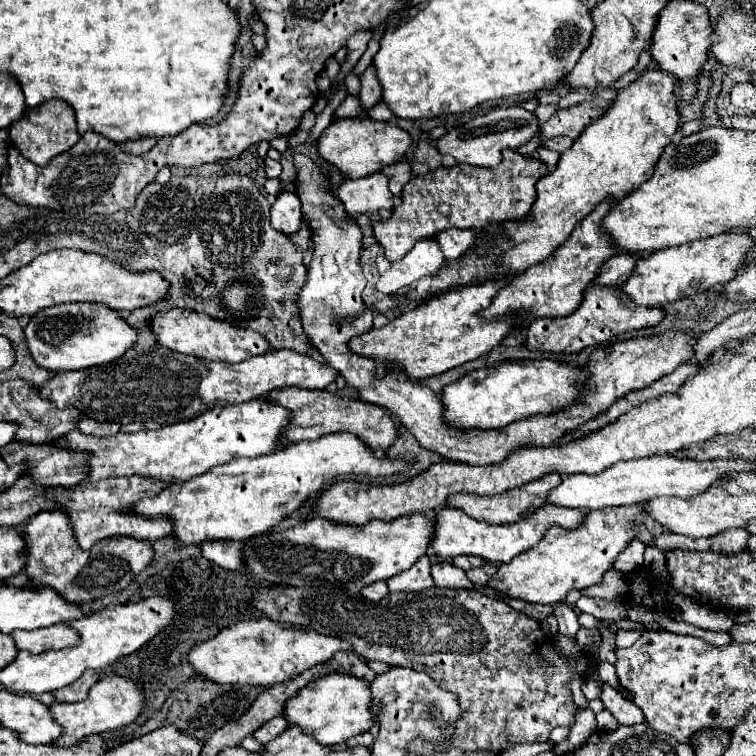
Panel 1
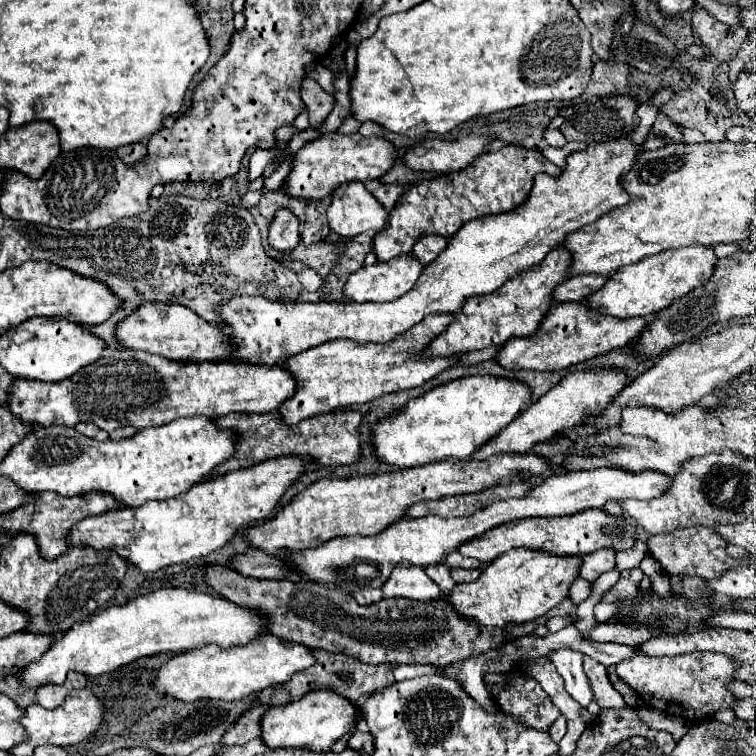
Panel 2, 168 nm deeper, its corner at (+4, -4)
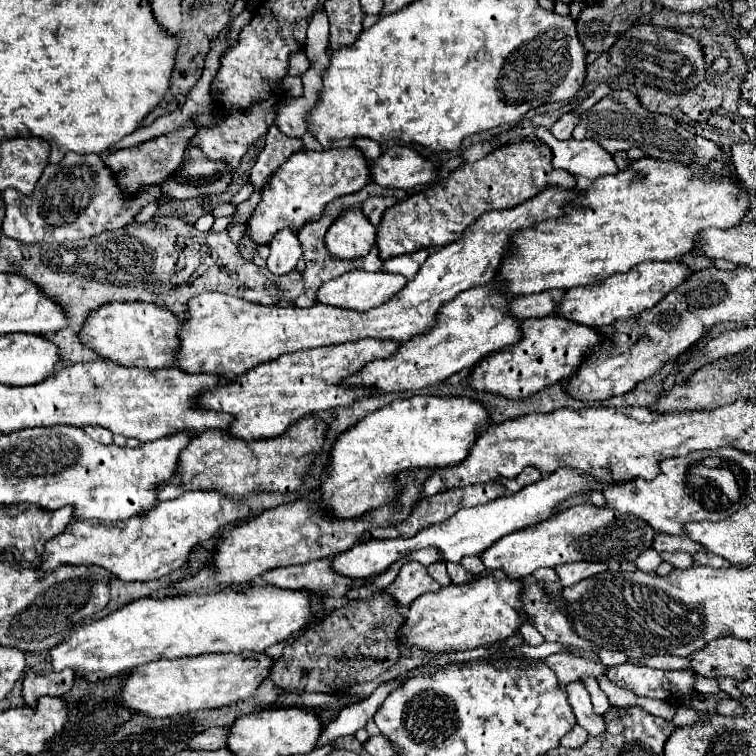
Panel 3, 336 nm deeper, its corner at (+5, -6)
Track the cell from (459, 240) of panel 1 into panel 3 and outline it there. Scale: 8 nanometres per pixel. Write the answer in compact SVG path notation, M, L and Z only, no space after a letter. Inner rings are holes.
M422 248L422 250L416 250L414 254L402 254L402 256L394 256L390 260L384 262L384 270L386 272L394 272L394 274L402 274L406 276L408 280L412 280L418 272L418 268L424 264L424 260L430 256L430 250L428 248Z

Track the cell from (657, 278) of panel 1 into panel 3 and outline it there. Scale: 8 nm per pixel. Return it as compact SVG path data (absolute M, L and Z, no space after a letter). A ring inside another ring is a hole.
M642 262L624 274L616 274L602 284L592 284L586 288L572 288L566 292L556 314L576 320L586 326L608 326L616 320L640 316L646 308L652 308L662 300L662 296L670 294L678 284L682 284L690 276L690 268L684 262Z

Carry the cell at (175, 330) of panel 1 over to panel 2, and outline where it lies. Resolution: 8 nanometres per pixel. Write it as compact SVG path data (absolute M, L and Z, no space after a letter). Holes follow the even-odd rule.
M145 302L137 310L133 310L127 318L123 318L115 328L115 340L131 350L143 350L151 354L159 354L173 362L207 362L207 360L227 360L233 354L229 338L221 340L221 328L211 326L203 318L199 318L193 310L187 310L179 304L159 304Z

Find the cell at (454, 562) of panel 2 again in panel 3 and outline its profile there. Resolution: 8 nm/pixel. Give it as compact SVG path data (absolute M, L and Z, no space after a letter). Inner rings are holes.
M464 556L464 558L460 560L460 564L462 564L468 572L472 572L474 576L480 576L480 574L486 572L486 566L482 564L482 560L480 560L478 556Z

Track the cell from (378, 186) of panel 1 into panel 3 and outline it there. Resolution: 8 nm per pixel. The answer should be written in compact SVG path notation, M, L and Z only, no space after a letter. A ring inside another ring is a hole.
M348 208L326 232L326 248L332 256L350 260L368 254L376 240L376 228L366 220L360 208Z

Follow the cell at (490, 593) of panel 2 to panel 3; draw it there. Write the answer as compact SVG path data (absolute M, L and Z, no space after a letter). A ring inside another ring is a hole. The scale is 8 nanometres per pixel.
M502 570L478 576L468 584L444 586L438 592L430 592L414 600L406 620L402 624L400 644L430 654L470 650L478 646L492 646L518 632L526 622L526 612L522 610L524 582L512 580Z

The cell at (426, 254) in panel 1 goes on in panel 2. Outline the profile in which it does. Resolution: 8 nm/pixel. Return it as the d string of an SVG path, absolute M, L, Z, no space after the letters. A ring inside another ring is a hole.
M405 254L389 262L363 266L345 282L345 298L351 302L389 302L413 288L423 264Z

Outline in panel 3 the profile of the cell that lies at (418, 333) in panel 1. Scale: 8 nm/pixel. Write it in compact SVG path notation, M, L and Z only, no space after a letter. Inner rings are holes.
M366 338L358 342L332 344L332 346L292 352L292 354L280 356L278 360L272 360L270 364L260 364L258 368L254 368L254 372L236 376L236 380L230 386L218 388L214 392L206 392L200 398L200 406L234 414L230 432L244 440L282 436L302 416L336 408L336 406L350 406L358 400L374 396L376 388L348 386L344 384L344 380L356 374L358 370L362 370L372 360L394 356L394 352L398 352L400 346L402 344L392 340Z

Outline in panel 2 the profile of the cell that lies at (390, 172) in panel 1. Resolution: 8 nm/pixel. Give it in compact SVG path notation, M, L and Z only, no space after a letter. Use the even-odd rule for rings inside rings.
M371 180L371 182L365 182L365 186L383 204L383 208L387 212L395 206L399 196L403 194L403 186L399 186L399 184L381 184L379 180Z

